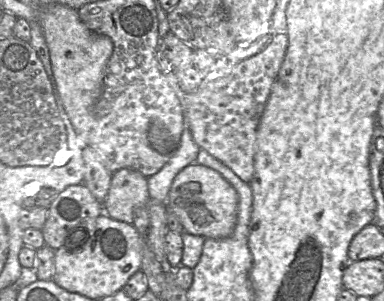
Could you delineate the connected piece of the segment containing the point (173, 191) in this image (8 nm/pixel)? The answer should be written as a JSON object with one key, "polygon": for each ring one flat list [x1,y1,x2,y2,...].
{"polygon":[[197,162,175,173,167,189,166,205,177,216,185,232,204,238,226,238,232,234,237,222,238,195,235,189,216,170]]}

